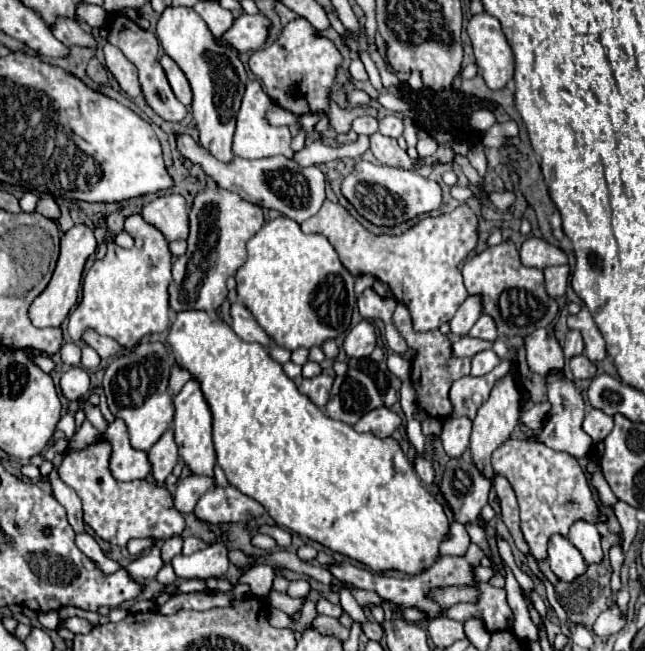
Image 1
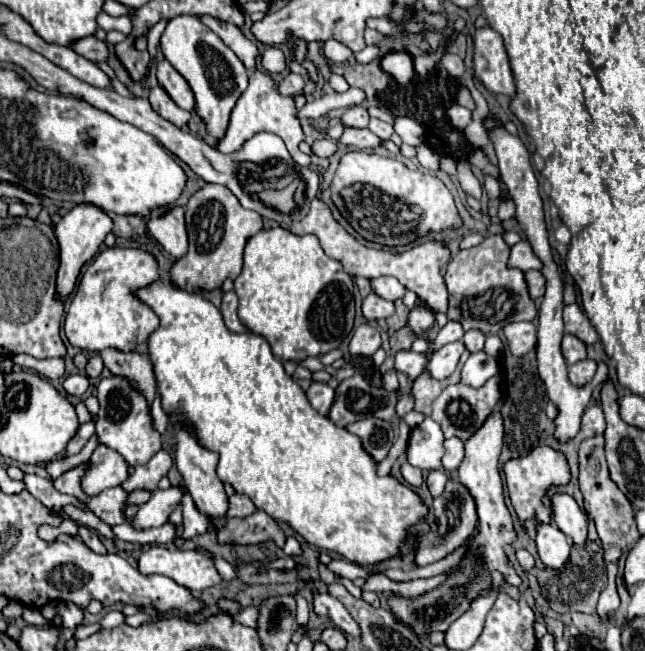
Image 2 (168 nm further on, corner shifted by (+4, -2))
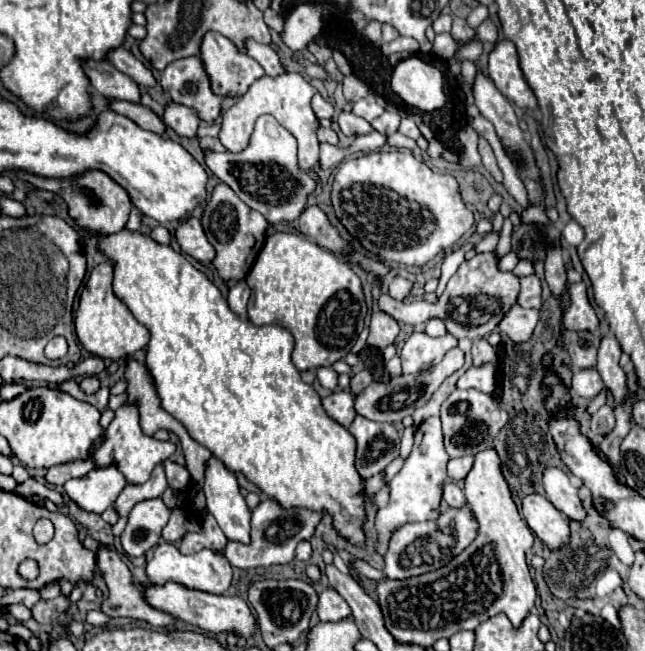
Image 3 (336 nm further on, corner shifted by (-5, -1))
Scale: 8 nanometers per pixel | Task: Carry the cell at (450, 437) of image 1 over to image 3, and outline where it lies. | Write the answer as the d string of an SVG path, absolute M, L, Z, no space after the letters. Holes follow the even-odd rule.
M466 455L464 459L450 459L450 463L448 463L448 477L452 479L452 481L462 481L462 479L466 479L466 475L468 475L468 471L472 469L472 457L470 455Z

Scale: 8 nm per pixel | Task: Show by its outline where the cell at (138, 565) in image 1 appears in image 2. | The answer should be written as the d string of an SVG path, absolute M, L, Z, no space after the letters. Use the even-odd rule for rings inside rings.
M149 546L149 550L145 550L139 558L139 572L167 576L167 578L175 580L177 584L191 588L191 590L205 590L205 588L211 588L221 582L221 576L215 568L213 558L201 556L195 550L169 550L165 546Z

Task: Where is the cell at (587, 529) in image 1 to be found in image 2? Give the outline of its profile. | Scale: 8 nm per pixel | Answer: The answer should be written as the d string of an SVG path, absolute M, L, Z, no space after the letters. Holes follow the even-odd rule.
M555 494L551 506L557 528L569 536L573 544L583 546L587 542L587 514L567 494Z

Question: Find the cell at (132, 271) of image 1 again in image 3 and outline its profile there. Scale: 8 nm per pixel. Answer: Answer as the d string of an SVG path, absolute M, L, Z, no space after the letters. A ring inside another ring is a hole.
M100 263L90 273L80 293L74 327L78 341L88 353L110 361L118 361L140 351L150 339L148 329L134 319L134 315L128 311L128 307L124 307L124 303L120 303L120 299L116 299L116 295L112 295L112 263Z

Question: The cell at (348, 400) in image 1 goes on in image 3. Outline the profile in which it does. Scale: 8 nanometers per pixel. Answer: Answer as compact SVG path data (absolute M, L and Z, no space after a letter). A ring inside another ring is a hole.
M454 347L444 355L444 359L438 365L422 371L420 375L400 375L400 377L394 377L388 385L374 381L362 395L356 397L356 413L372 421L386 421L386 423L402 421L406 415L412 415L418 407L426 405L430 397L438 391L442 381L454 371L458 371L462 363L464 363L464 353L458 347Z

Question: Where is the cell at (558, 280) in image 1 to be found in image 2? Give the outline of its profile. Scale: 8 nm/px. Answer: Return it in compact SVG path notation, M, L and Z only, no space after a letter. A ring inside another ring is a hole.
M529 270L525 272L525 280L527 280L527 286L529 286L529 292L531 292L531 298L537 300L545 294L545 276L539 272L539 270Z

